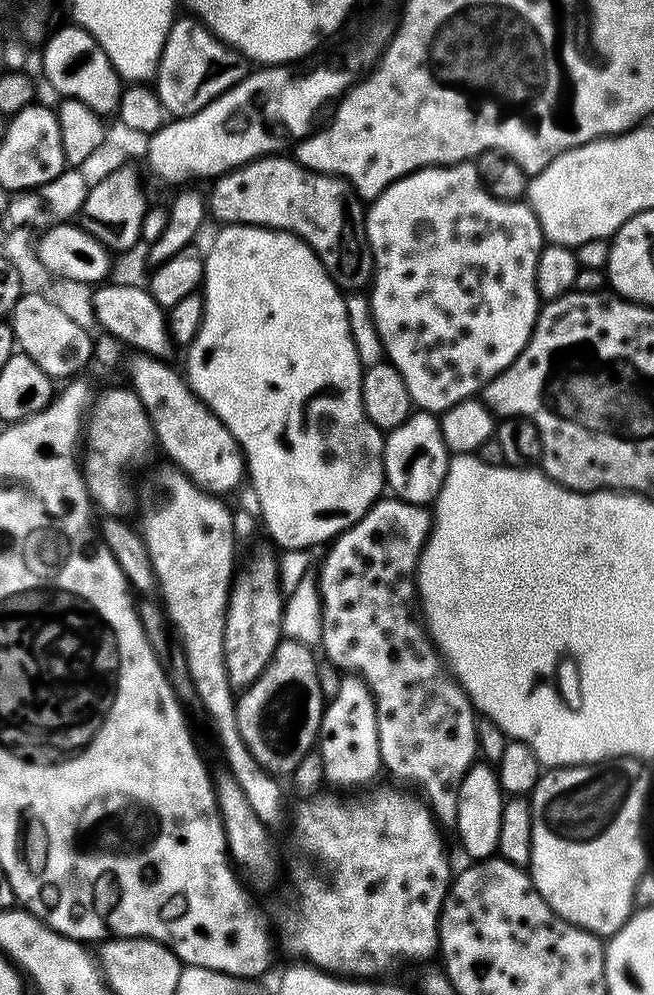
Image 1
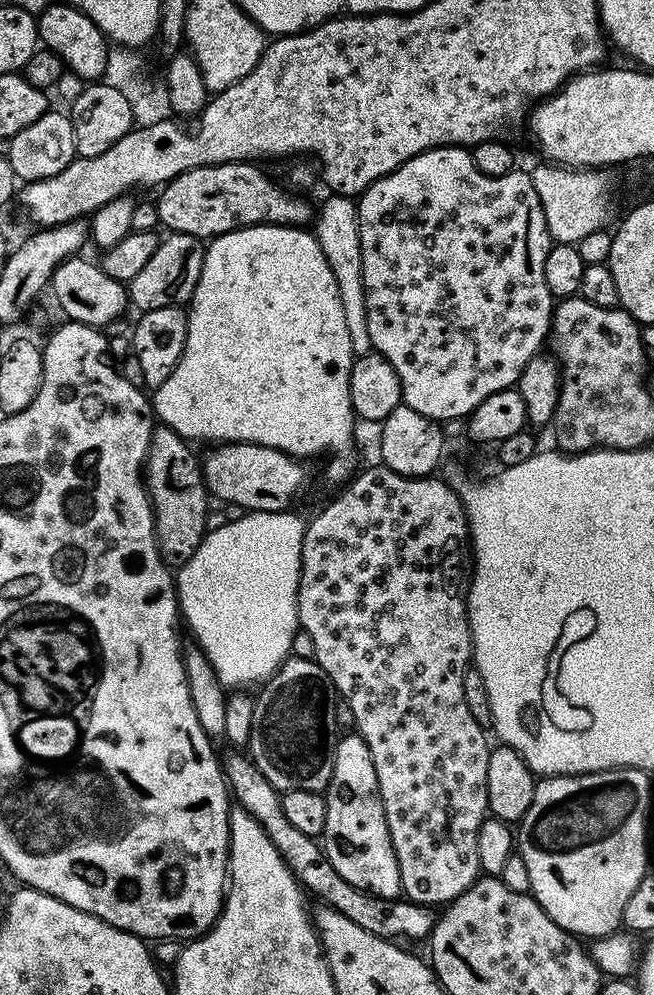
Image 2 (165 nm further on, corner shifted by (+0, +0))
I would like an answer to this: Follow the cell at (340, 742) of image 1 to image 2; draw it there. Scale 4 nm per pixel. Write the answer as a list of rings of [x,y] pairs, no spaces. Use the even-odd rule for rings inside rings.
[[[341,735],[336,741],[334,770],[323,793],[326,802],[323,851],[330,866],[334,866],[350,886],[374,897],[394,900],[401,895],[400,871],[386,826],[386,810],[378,790],[374,758],[370,758],[370,746],[366,746],[363,736],[351,735]]]

